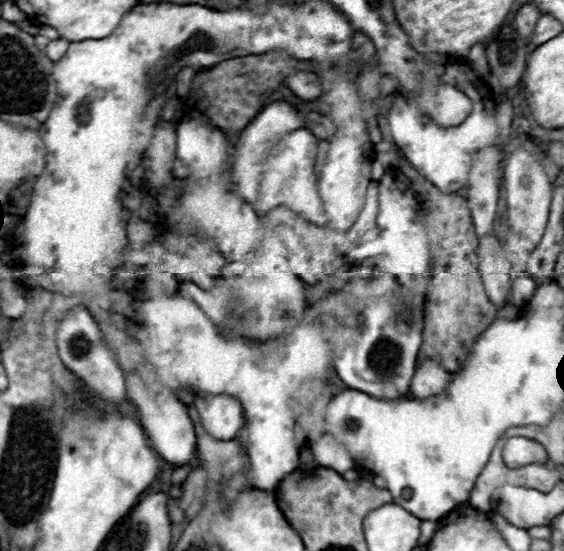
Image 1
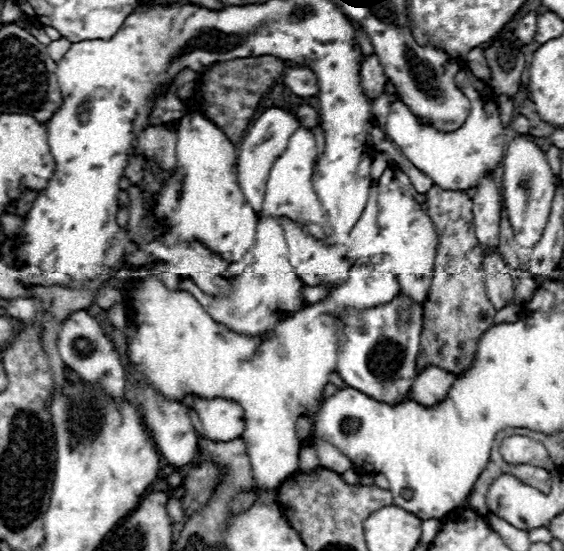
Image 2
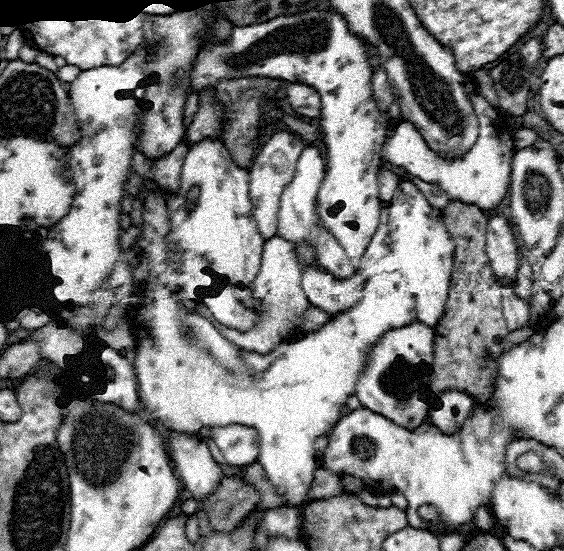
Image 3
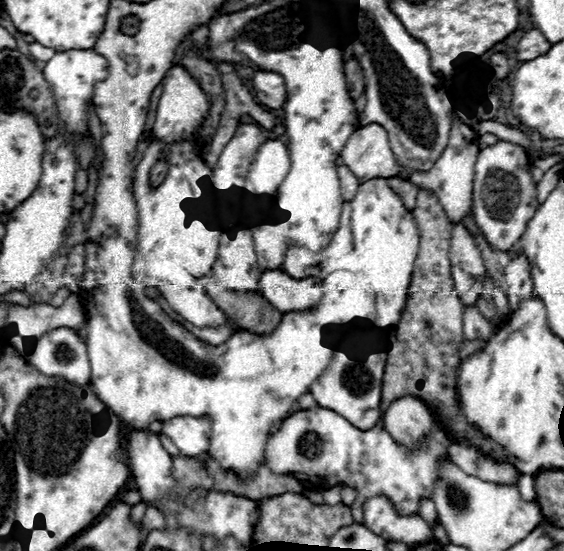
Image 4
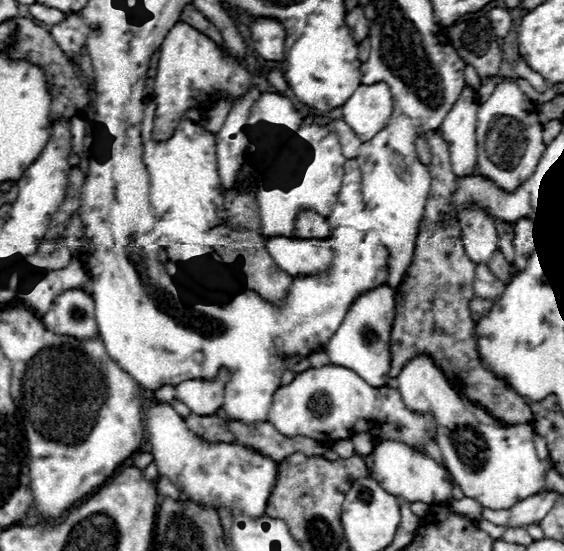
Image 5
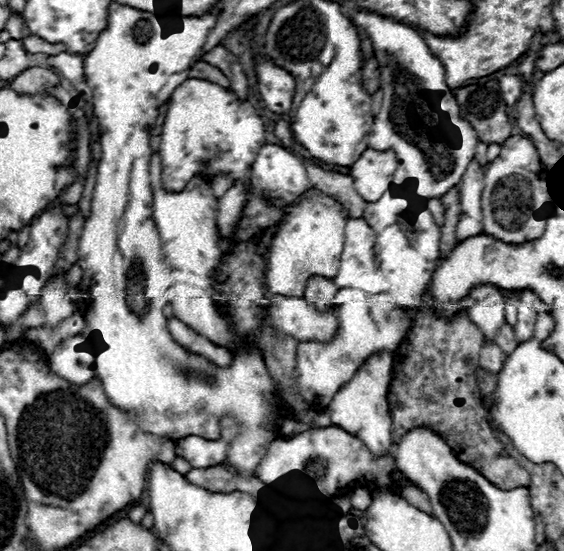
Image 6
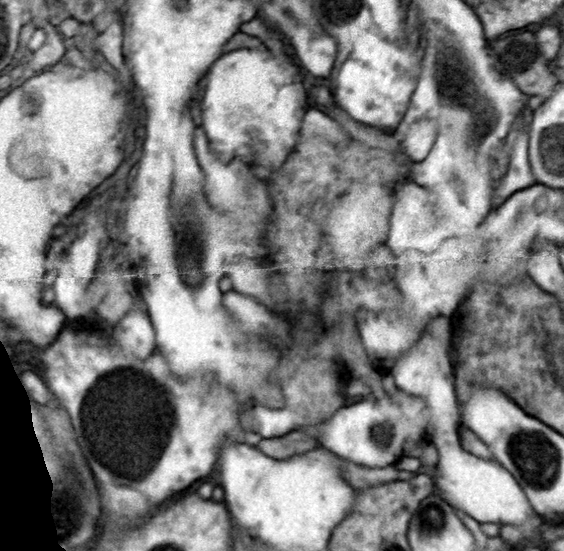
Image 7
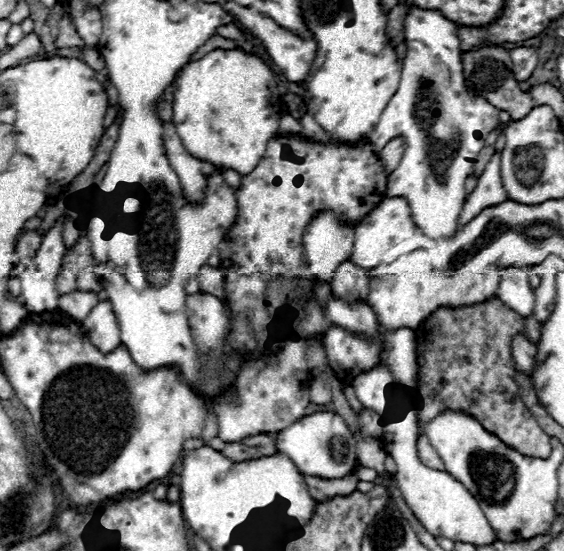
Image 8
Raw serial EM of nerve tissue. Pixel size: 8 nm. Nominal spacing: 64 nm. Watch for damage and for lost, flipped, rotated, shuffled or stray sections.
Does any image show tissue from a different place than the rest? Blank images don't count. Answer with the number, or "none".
none

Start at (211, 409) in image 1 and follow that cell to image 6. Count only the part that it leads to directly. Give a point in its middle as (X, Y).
(201, 453)

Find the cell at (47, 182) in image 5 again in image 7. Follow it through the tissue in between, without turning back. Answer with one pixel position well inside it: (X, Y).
(79, 266)

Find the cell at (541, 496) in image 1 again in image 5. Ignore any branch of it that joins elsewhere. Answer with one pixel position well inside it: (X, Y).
(498, 466)

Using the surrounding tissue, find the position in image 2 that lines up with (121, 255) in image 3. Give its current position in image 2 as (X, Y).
(111, 228)

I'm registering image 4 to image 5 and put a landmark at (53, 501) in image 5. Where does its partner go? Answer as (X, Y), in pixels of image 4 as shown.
(39, 538)

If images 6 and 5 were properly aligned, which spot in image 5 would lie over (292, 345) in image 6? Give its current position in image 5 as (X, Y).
(290, 288)

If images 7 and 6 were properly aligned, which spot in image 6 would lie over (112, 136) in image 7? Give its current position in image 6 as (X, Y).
(67, 155)

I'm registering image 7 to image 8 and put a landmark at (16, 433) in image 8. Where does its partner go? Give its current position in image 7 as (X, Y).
(57, 439)

